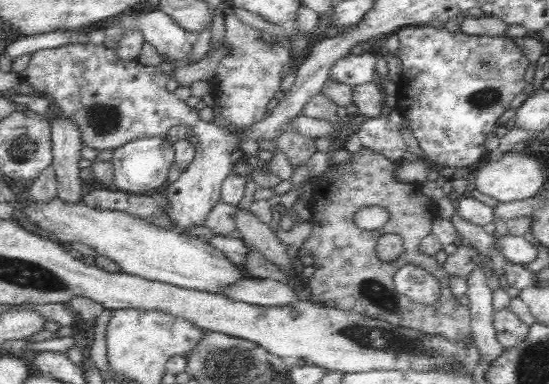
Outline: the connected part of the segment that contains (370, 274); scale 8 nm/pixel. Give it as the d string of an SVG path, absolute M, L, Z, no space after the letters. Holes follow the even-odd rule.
M363 146L360 151L351 155L351 159L339 165L330 163L323 174L310 181L314 191L311 199L312 217L309 220L312 231L301 247L304 254L313 258L312 265L315 267L314 274L304 281L306 289L310 290L309 301L314 304L321 303L321 305L324 303L327 308L354 311L365 317L388 321L391 325L418 329L427 335L442 335L449 341L465 345L471 342L470 309L466 305L460 304L451 294L449 274L443 270L442 264L437 261L437 258L420 252L418 248L421 239L431 235L433 221L437 217L435 202L431 197L423 194L421 185L403 183L395 177L399 164L400 162L393 162L385 155ZM366 207L381 207L388 214L387 222L380 229L361 229L355 224L355 215ZM385 234L399 235L403 239L402 253L392 261L381 260L375 249L379 237ZM409 264L426 269L438 278L442 285L442 294L435 305L416 304L395 289L395 274Z

